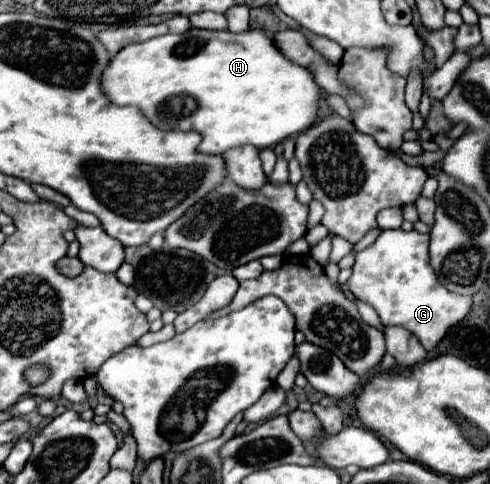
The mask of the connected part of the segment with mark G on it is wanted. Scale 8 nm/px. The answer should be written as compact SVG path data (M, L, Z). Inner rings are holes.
M382 231L370 247L356 253L348 287L360 301L374 307L386 327L406 327L428 351L432 351L448 329L458 325L472 307L470 295L456 295L446 287L440 287L440 281L428 263L428 235L416 231Z

